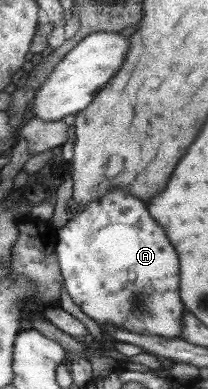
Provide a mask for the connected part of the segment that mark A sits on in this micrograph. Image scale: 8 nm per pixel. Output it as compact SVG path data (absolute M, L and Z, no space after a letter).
M110 190L60 228L59 266L63 281L74 303L104 327L112 324L137 335L156 335L179 339L182 330L182 303L178 293L178 253L168 241L164 229L152 219L146 205L126 193Z

